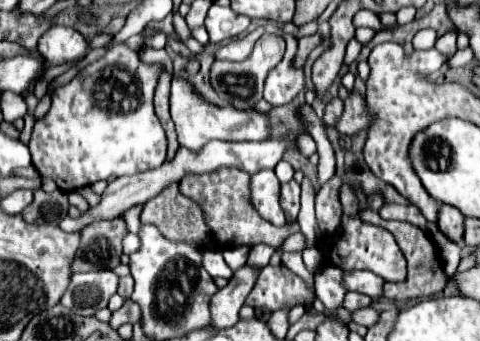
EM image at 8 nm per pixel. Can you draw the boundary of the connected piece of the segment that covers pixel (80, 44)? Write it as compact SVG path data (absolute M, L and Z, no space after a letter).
M51 27L37 43L37 51L47 65L61 65L83 59L87 53L85 37L71 27Z

